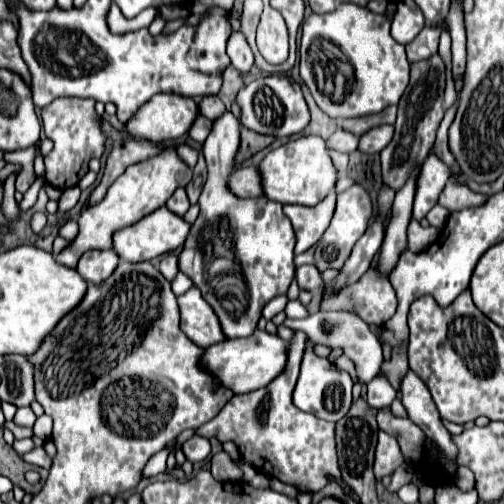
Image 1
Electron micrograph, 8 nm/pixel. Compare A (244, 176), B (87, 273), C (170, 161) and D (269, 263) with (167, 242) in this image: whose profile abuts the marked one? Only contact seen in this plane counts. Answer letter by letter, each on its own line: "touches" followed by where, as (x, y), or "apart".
A: apart
B: touches (116, 254)
C: touches (133, 223)
D: touches (185, 238)

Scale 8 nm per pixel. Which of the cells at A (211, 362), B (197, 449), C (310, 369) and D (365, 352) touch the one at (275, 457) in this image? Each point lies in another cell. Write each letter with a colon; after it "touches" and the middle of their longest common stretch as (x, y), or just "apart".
A: touches (272, 379)
B: touches (202, 436)
C: touches (295, 386)
D: touches (305, 333)

